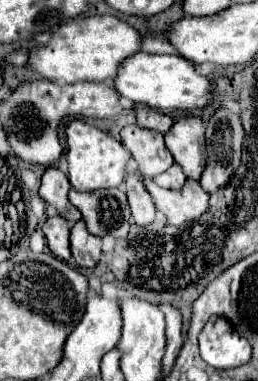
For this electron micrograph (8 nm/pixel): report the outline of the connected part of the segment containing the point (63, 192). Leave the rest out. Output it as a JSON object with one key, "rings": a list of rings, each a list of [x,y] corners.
{"rings":[[[48,168],[42,176],[42,186],[40,186],[40,196],[68,222],[78,222],[80,220],[80,212],[78,208],[74,208],[68,200],[68,190],[70,190],[70,182],[66,178],[66,174],[58,168]]]}

